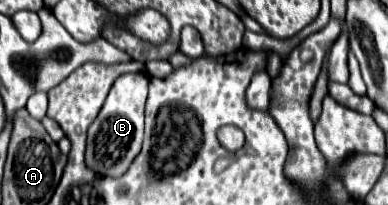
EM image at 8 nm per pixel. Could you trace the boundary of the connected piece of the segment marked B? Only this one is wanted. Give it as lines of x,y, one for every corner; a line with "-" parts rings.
143,73
121,75
113,83
99,115
87,129
85,163
99,177
121,177
129,169
131,161
139,155
143,143
143,109
147,99
147,83
149,79

